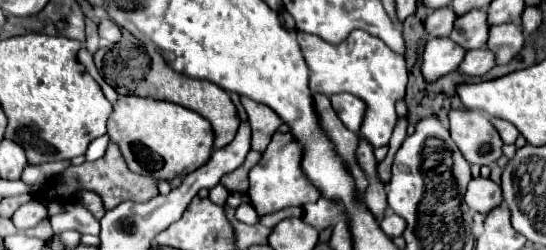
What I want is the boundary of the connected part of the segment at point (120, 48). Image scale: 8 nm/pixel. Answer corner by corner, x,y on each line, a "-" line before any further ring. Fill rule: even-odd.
126,39
112,45
110,49
98,49
94,53
94,63
98,67
98,73
104,77
104,81
118,95
136,95
136,97
162,99
162,101
178,103
182,107
188,107
188,109
200,113
214,127
214,135
216,135
214,149
222,149
234,139
234,135
238,131
238,125
240,125
238,111
236,111
236,105
232,103
230,95
224,89
220,89
218,85
214,85
210,81
200,81
200,79
192,79
188,75
176,73
172,67
168,67
168,63
164,63
164,59
158,53
150,55
140,43
126,41

